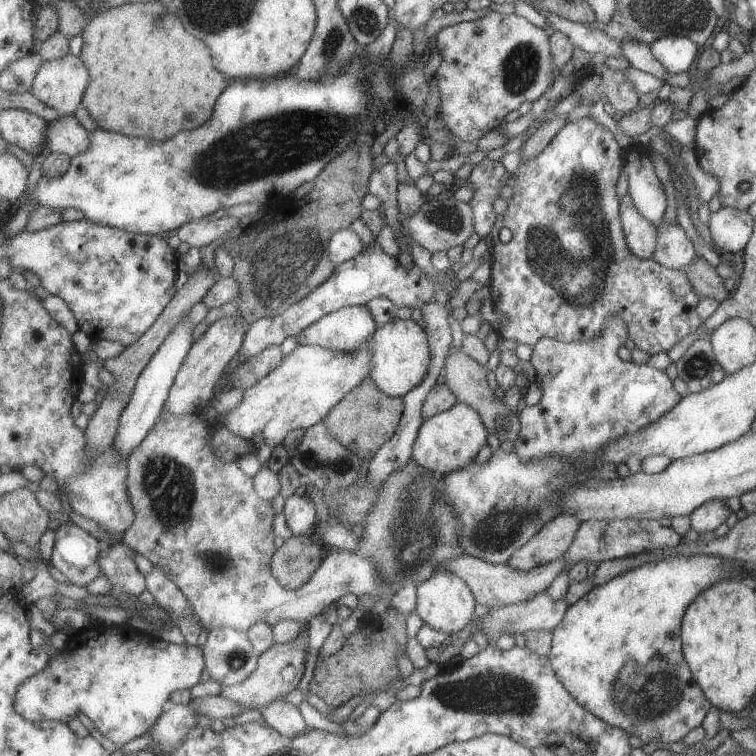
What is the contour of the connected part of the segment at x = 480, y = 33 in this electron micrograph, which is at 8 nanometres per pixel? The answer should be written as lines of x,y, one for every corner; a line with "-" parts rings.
492,11
483,19
446,27
436,36
438,48
444,59
438,70
438,85
442,96
442,117
454,134
478,142
490,130
500,129
506,116
518,110
522,104
535,104
557,81
559,70
554,58
552,33
539,28
520,14

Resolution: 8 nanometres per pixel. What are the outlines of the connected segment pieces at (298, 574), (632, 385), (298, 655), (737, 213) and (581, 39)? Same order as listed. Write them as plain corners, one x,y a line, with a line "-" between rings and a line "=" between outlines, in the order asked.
296,536
285,541
273,558
273,573
287,588
299,592
320,570
327,547
318,537
=
614,315
605,320
604,330
594,339
569,343
552,337
540,339
535,346
532,363
536,368
536,380
542,381
545,386
545,395
540,404
533,407
525,405
520,412
523,429
515,449
523,461
531,463
545,457
563,457
568,461
578,461
581,457
586,461
598,459
607,444
654,424
680,402
682,396
676,392
673,380
665,370
652,368
648,364
639,366
618,357
618,348
628,337
627,324
=
298,637
295,641
287,643
277,642
268,652
262,654
256,672
246,682
233,687
223,687
221,694
247,706
250,710
261,710
267,704
286,699
286,696
292,694
304,680
310,650
310,637
=
722,207
709,214
708,227
718,249
734,254
746,248
754,226
754,219
747,211
=
548,13
546,18
553,25
554,31
565,32
571,38
575,48
585,50
591,55
596,53
606,57
617,56
622,52
620,42
610,38
599,28
572,22
556,13

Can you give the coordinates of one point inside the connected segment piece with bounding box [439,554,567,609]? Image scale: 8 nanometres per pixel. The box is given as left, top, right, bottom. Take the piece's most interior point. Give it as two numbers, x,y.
497,585

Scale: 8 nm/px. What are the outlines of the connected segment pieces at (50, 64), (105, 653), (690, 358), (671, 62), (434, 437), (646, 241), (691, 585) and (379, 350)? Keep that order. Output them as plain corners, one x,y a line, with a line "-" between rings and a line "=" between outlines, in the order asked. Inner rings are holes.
70,54
60,60
45,61
33,92
62,115
74,115
85,99
92,79
85,60
=
129,625
126,626
98,626
98,628
84,627
83,629
78,629
71,636
67,646
63,650
59,650
59,653
52,659
49,660
49,666
45,668
44,671
37,672
31,679
28,679
24,684
22,684
20,691
17,692
16,698
16,708
22,716
26,717
29,721
60,721
68,724
72,718
76,717
78,712
83,712
86,714
95,724
96,728
102,732
107,738
112,740
118,747
144,736
146,732
150,732
150,728
155,727
157,722
161,719
164,714
164,704
168,700
172,700
173,694
176,691
182,689
194,688
196,684
202,682
202,676
207,669
207,658
205,655
205,649
193,646
193,645
177,645
171,642
165,641
164,639
155,637
146,631
138,630
136,627
=
695,339
676,365
677,376
686,382
692,393
718,384
727,375
716,360
710,339
=
668,35
650,44
652,54
668,73
683,73
698,56
698,45
688,37
=
458,403
449,411
428,419
422,425
415,444
415,460
434,473
453,473
476,464
482,450
490,440
490,429
473,406
=
629,192
622,196
621,213
631,253
641,259
652,259
657,245
657,226
639,213
=
699,554
689,557
680,555
644,563
639,567
627,570
624,574
615,576
612,580
606,581
600,586
590,589
583,597
580,597
580,600
567,608
564,622
555,630
553,651
550,658
554,668
557,669
557,675
561,677
570,694
586,710
594,713
594,716
597,716
600,720
606,721
611,727
618,727
630,735
636,735
644,743
650,741
662,741
663,743
680,741
688,732
701,726
708,709
711,707
711,702
694,680
692,671
683,655
683,642
680,640
683,616
688,605
692,604
703,590
710,588
717,582
734,579
736,576
742,576
742,580
746,582
744,568
748,567
748,565
737,560
725,559
716,555
=
397,319
380,326
372,337
373,377
380,388
393,397
405,397
414,391
430,374
433,367
433,348
429,329
412,319

